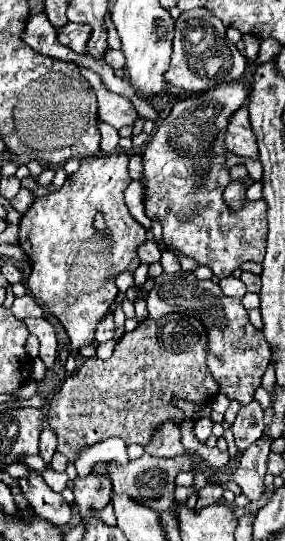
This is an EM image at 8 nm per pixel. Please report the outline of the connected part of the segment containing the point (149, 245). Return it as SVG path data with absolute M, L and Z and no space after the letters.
M154 241L142 243L142 245L138 247L138 255L140 255L140 261L142 261L142 263L148 263L148 265L160 261L160 257L162 257L162 253L160 253L160 249L158 249L158 245L156 245Z

